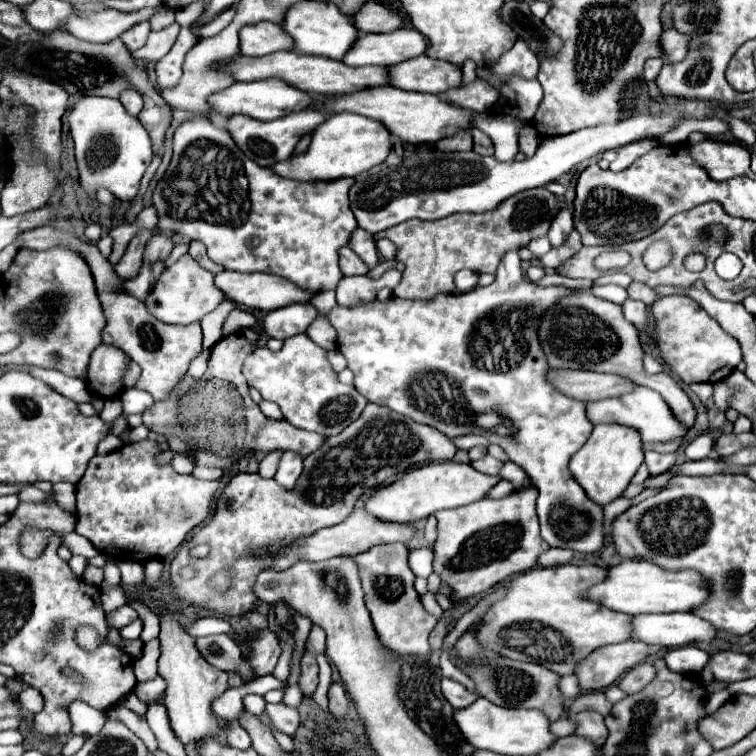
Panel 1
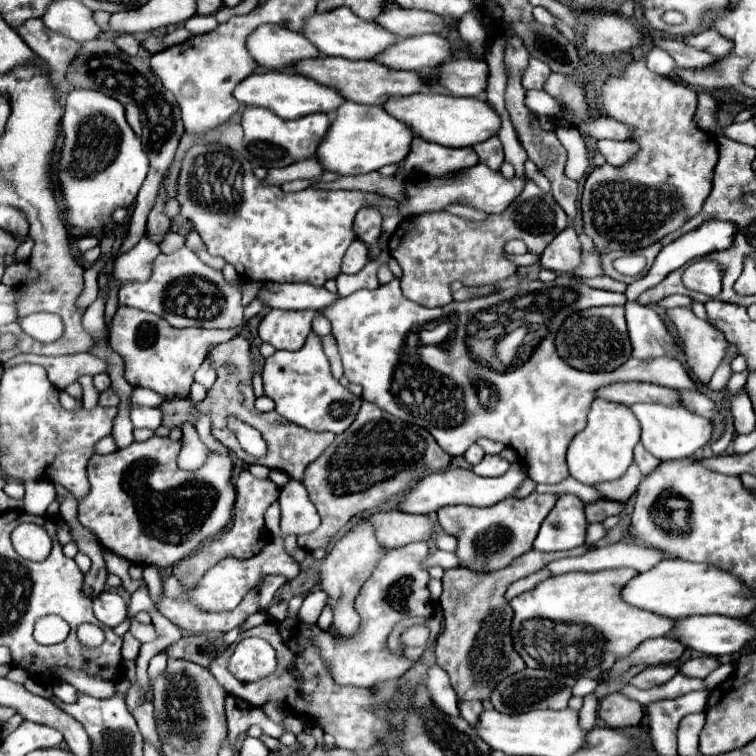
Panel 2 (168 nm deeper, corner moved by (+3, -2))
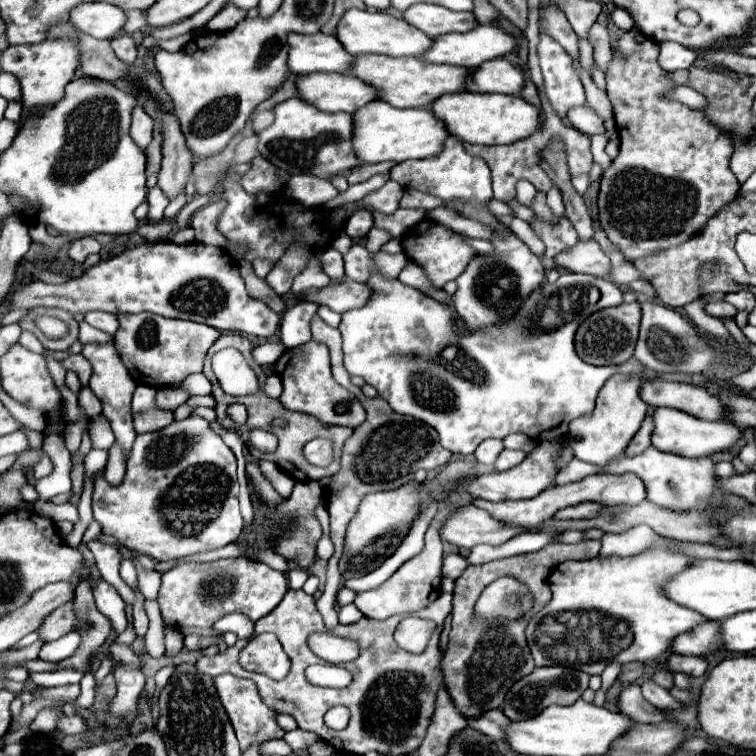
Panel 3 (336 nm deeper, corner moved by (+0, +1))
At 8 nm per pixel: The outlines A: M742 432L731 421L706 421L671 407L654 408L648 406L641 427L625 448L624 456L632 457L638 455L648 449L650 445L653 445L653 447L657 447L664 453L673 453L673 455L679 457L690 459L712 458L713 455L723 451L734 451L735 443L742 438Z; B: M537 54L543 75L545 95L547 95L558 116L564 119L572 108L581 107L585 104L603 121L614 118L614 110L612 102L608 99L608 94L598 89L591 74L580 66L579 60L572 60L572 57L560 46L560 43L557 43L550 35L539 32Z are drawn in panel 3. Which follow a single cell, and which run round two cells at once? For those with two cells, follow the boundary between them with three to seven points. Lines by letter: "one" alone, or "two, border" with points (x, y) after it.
A: two, border (655, 408), (652, 414), (651, 444)
B: two, border (574, 61), (572, 65), (582, 83), (585, 103)

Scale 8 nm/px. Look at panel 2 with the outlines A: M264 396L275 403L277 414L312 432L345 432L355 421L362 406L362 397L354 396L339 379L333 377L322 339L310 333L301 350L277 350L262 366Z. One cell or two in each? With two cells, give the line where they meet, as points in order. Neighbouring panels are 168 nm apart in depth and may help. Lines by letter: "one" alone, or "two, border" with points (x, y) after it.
A: one

